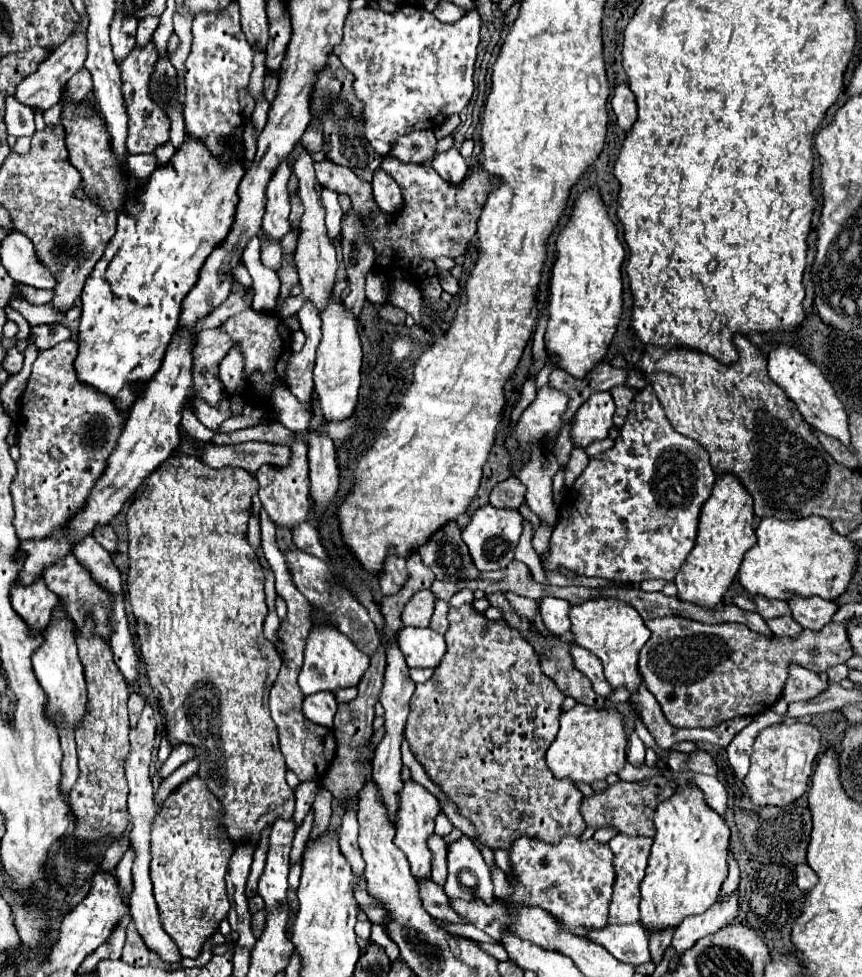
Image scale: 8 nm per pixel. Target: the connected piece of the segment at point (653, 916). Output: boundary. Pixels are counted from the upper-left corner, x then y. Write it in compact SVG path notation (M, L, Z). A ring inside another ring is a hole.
M695 783L677 785L675 795L657 805L653 821L657 835L647 875L641 881L641 921L649 931L677 927L687 915L705 913L717 901L721 883L727 877L731 835L725 819L707 805Z

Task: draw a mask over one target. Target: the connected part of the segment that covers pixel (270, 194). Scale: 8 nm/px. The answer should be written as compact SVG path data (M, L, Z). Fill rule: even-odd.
M283 159L269 185L267 185L267 205L263 215L263 231L275 239L281 239L289 231L289 193L287 181L291 177L291 169L287 159Z

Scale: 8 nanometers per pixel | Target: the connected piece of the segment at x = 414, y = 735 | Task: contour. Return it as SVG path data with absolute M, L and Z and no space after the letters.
M471 603L449 607L449 629L445 633L447 655L435 667L429 681L419 683L411 697L405 739L415 759L441 793L455 803L457 813L477 829L477 843L487 849L509 851L513 841L529 837L545 843L557 843L561 837L581 837L585 821L581 817L583 793L569 779L553 779L545 765L545 751L559 731L561 705L565 693L541 671L541 661L525 643L521 633L505 619L491 621L475 611Z

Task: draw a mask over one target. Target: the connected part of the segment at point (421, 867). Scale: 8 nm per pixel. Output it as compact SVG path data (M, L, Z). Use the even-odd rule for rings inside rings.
M413 779L403 781L403 789L397 793L397 797L399 797L399 809L395 813L395 827L397 827L395 845L407 855L409 865L411 865L411 871L413 871L413 875L417 879L429 877L429 871L431 871L431 855L429 855L429 847L427 847L425 839L433 833L435 815L441 811L441 807L439 807L437 799L423 785L419 785Z

